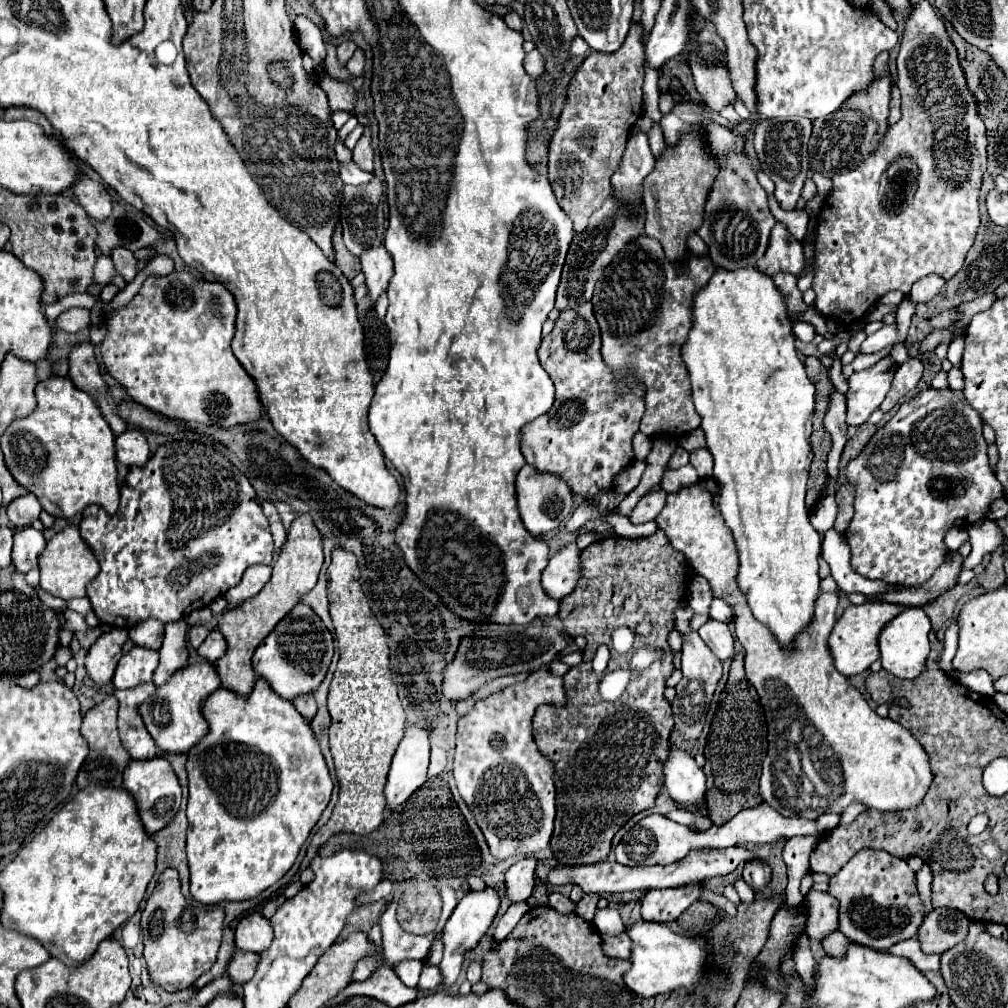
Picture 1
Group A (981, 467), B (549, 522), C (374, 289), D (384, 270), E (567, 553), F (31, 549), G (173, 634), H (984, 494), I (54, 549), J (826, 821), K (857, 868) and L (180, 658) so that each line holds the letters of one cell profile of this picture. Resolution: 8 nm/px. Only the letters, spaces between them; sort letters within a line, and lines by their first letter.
A H
B
C D
E
F
G L
I
J
K

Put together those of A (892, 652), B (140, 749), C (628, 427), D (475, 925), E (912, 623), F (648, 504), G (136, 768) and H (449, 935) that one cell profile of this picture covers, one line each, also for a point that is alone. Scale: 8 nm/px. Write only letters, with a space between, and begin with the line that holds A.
A E
B
C
D H
F
G

